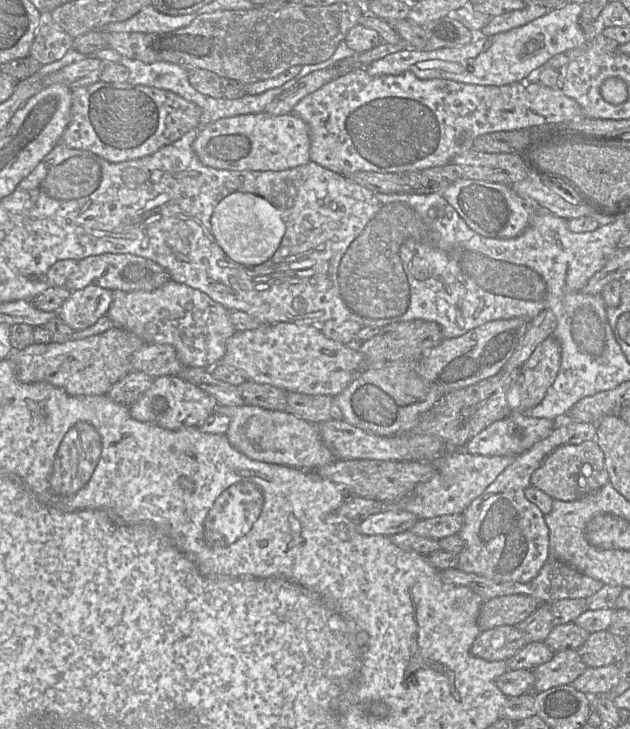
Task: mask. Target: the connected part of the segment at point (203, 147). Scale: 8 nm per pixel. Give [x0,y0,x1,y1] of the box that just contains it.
[193,112,311,171]

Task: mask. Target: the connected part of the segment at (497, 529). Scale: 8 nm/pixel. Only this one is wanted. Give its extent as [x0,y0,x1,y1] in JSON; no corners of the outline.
[457,420,597,582]

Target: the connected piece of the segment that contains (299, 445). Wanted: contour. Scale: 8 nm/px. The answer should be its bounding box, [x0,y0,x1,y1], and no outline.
[214,406,336,470]

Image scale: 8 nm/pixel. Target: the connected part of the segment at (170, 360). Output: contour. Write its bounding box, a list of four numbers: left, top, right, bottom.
[130,344,184,378]

